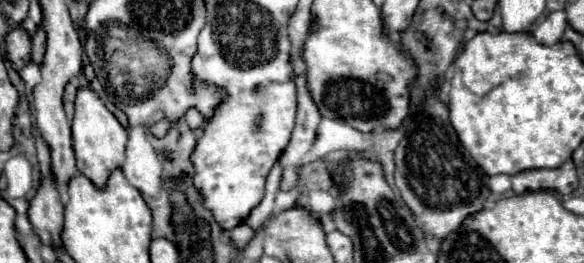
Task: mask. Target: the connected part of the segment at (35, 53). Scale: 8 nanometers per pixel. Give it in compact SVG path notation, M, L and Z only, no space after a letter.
M40 25L40 27L36 29L36 33L32 35L32 61L34 61L36 65L42 63L44 51L46 51L46 31L44 31L44 27Z

